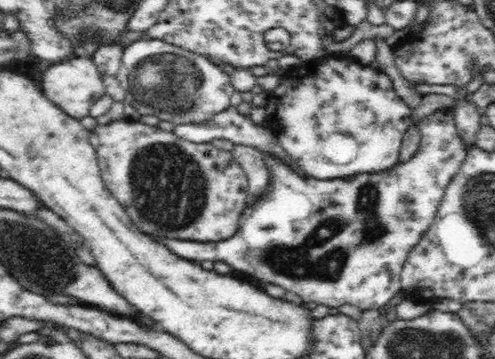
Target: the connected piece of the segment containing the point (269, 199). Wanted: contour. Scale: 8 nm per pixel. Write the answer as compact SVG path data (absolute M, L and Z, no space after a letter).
M452 109L440 110L436 113L424 117L419 123L420 140L419 147L415 154L406 162L395 164L388 172L382 171L382 174L358 174L354 178L338 178L338 180L316 180L315 178L306 178L298 175L288 163L284 163L282 159L274 157L272 153L264 153L265 165L269 170L269 183L266 190L255 198L252 205L248 205L242 213L241 221L239 222L236 234L230 240L220 241L220 244L214 242L190 242L190 240L162 240L156 236L155 240L166 245L175 255L186 260L212 260L212 262L226 262L230 268L234 268L236 272L244 272L248 276L254 276L258 280L264 282L272 282L278 284L294 294L298 294L304 302L316 302L316 304L324 304L330 308L344 306L344 304L351 304L357 306L360 310L376 310L386 306L398 292L401 291L401 274L405 266L406 259L409 257L410 251L416 247L423 234L430 228L433 220L436 218L437 208L444 196L446 186L450 184L450 180L454 174L459 171L461 164L467 158L466 143L458 135L457 127L455 126L455 118Z

